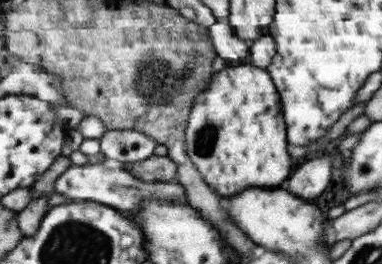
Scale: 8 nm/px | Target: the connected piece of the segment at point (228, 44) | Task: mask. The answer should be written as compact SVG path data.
M228 17L222 18L208 28L211 44L215 44L215 52L226 64L235 66L249 61L249 42L237 36Z

